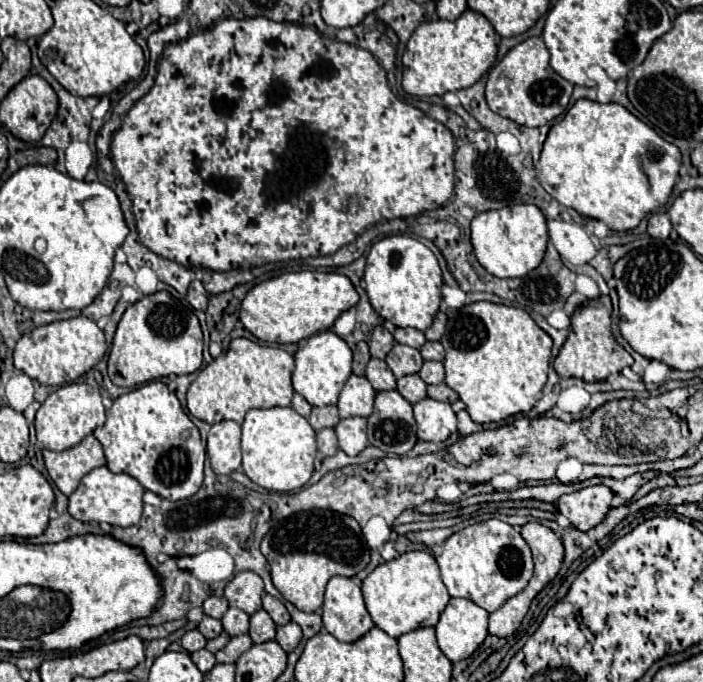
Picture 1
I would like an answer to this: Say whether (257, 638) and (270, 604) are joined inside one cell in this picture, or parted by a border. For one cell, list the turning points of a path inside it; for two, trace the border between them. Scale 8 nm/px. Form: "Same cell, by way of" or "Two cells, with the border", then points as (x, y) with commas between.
Two cells, with the border (261, 609), (264, 609), (266, 610), (266, 612), (268, 612), (270, 618), (274, 620), (277, 626)

